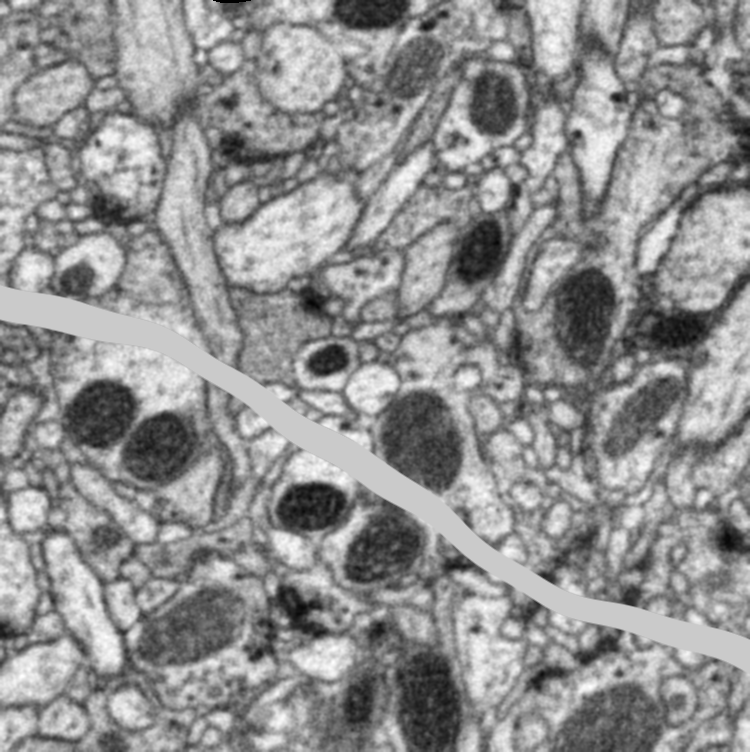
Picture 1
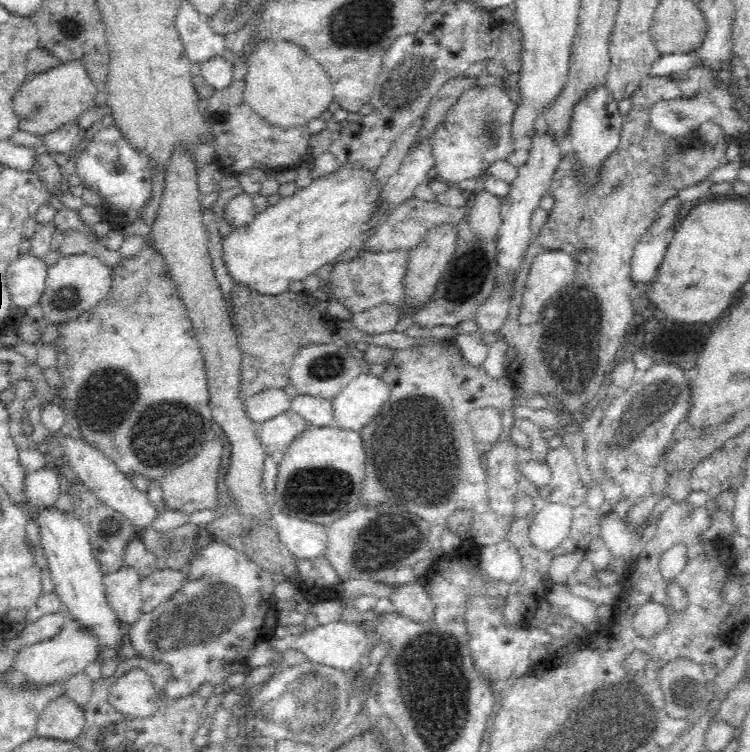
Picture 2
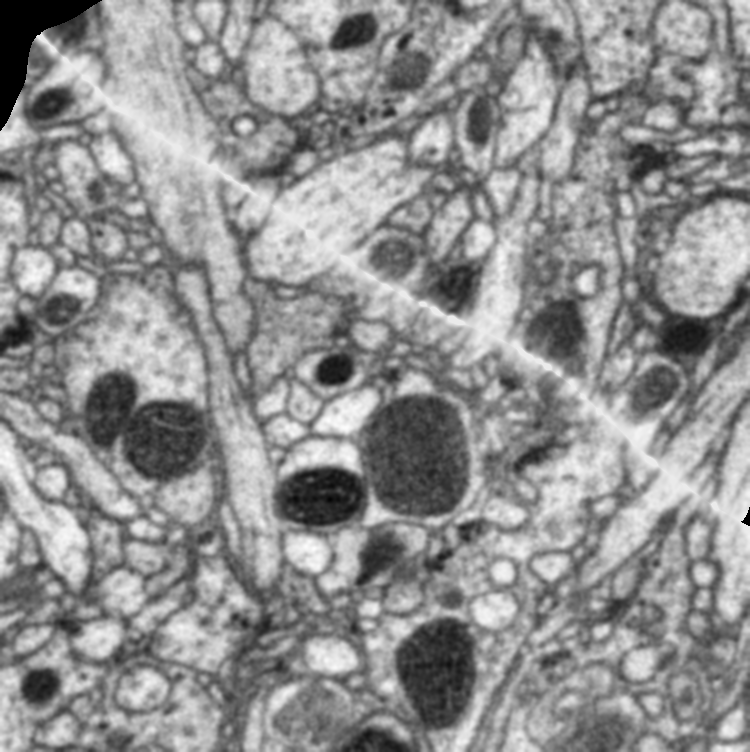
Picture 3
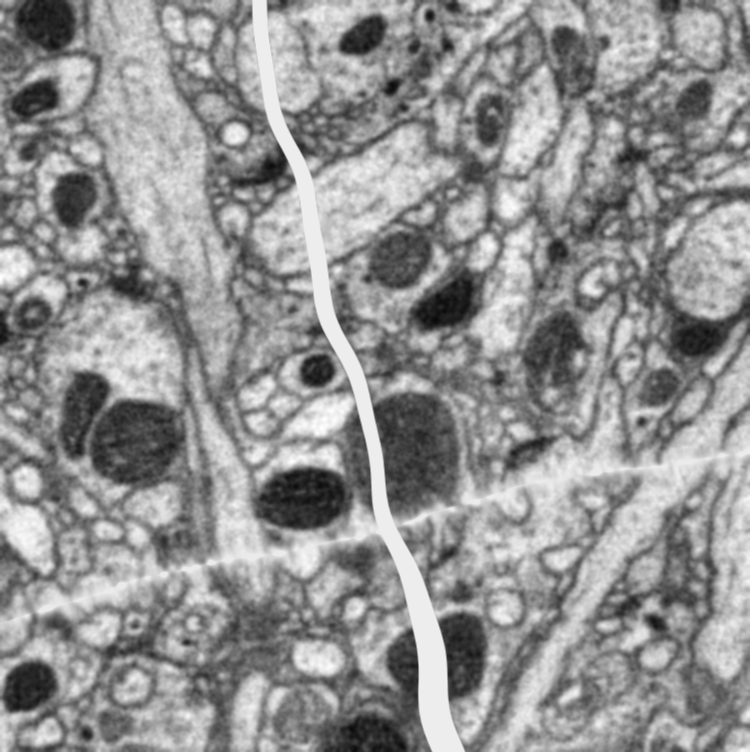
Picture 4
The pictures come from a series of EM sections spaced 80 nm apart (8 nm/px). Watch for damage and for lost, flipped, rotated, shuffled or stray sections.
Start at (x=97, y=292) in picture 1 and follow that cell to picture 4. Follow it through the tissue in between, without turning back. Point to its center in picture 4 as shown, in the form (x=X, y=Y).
(x=38, y=305)

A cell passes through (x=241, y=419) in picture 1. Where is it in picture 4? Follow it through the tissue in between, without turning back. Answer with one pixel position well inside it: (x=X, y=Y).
(x=254, y=397)

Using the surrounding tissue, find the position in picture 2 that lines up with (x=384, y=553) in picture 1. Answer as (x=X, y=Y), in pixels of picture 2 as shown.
(x=391, y=539)

